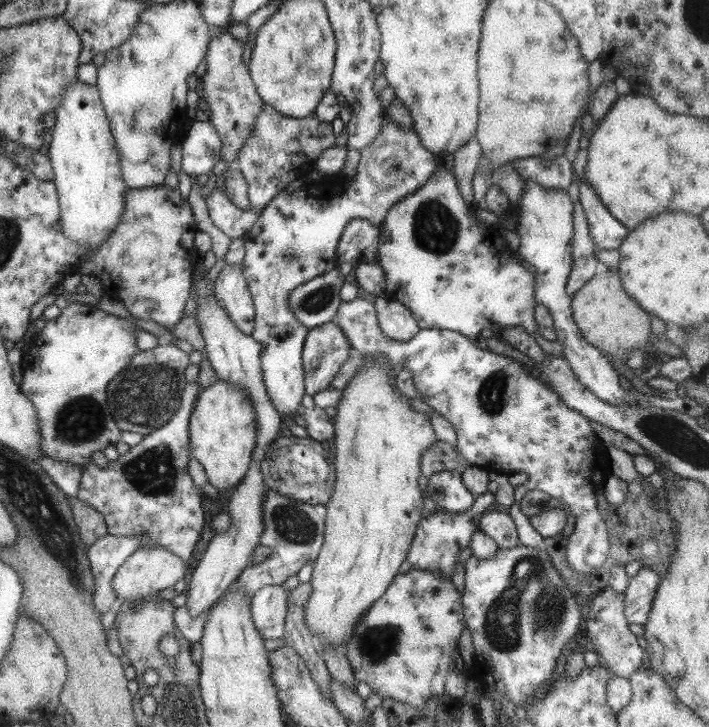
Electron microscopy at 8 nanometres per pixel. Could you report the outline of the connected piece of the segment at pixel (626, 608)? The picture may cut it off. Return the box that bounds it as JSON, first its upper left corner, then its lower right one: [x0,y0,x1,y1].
[623,566,659,624]

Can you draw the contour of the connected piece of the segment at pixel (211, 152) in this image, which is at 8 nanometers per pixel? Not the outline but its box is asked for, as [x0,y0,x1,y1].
[180,121,220,176]

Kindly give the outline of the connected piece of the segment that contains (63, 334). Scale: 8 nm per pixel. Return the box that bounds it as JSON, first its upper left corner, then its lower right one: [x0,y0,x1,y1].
[20,303,138,471]

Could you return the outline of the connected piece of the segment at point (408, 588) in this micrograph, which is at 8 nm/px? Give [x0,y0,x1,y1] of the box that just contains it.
[344,569,465,708]

